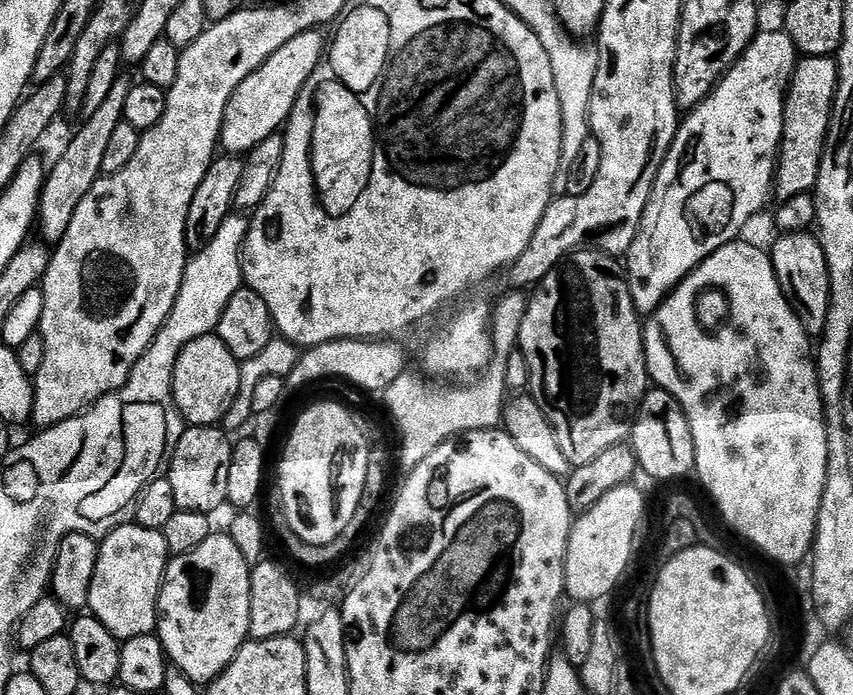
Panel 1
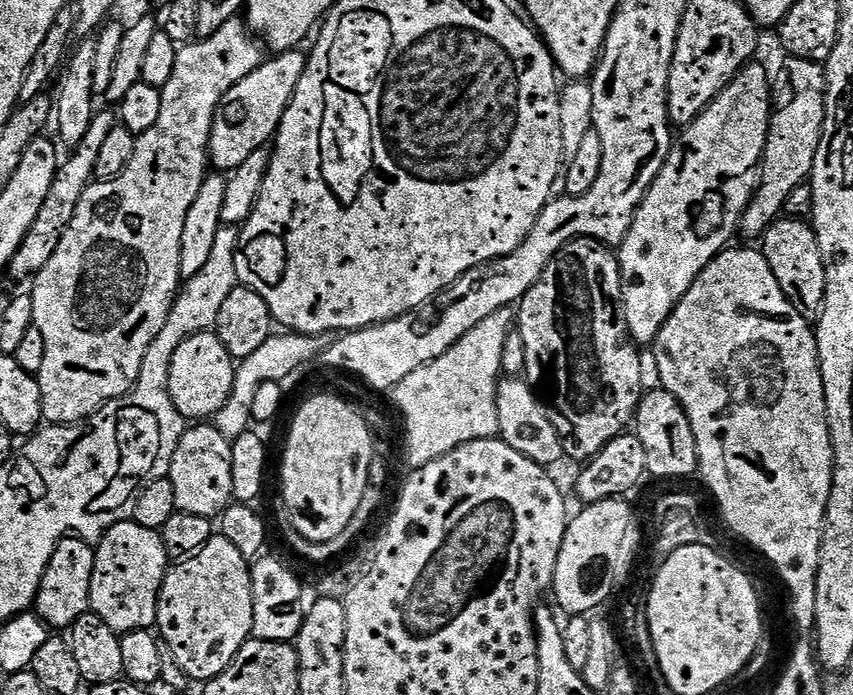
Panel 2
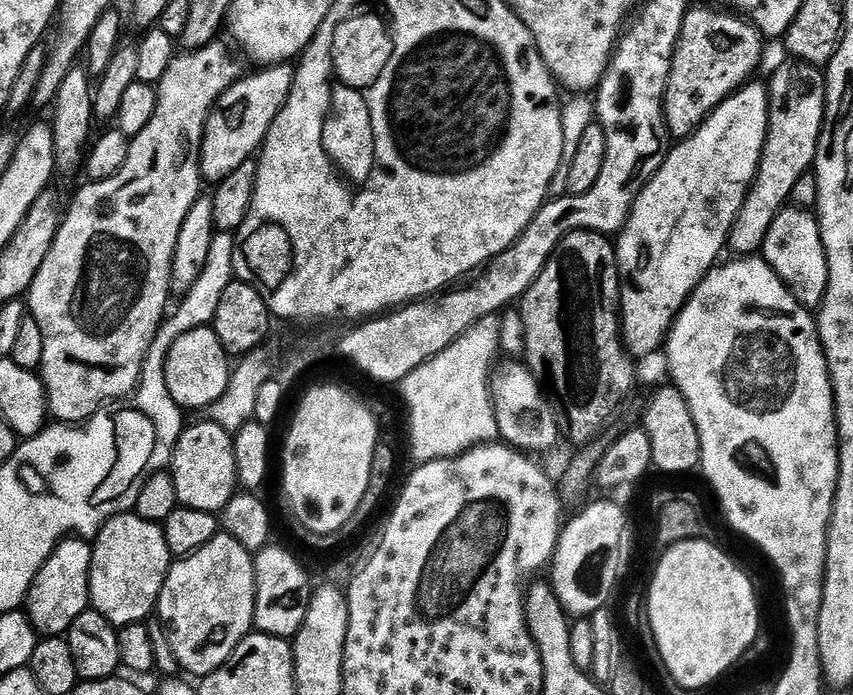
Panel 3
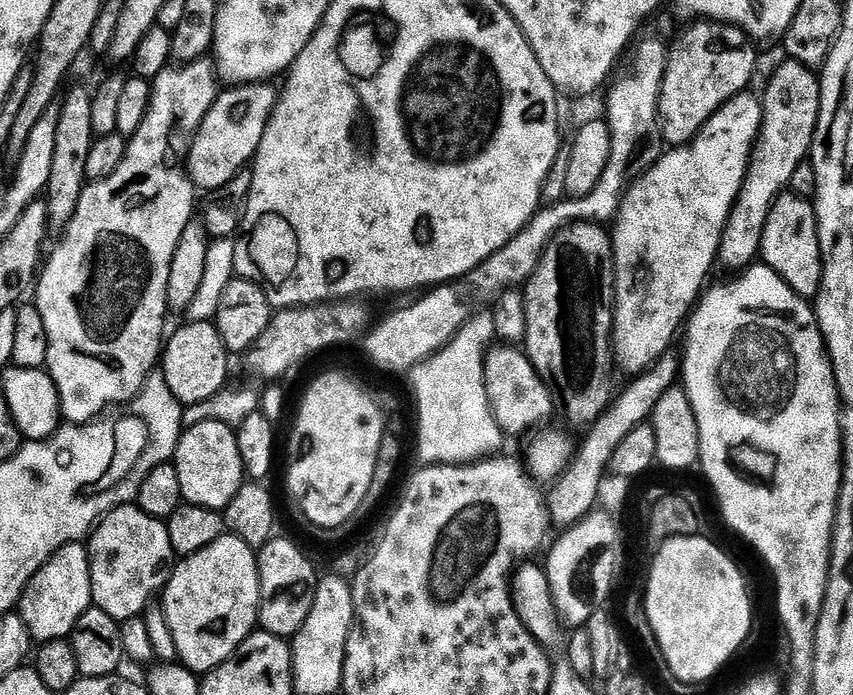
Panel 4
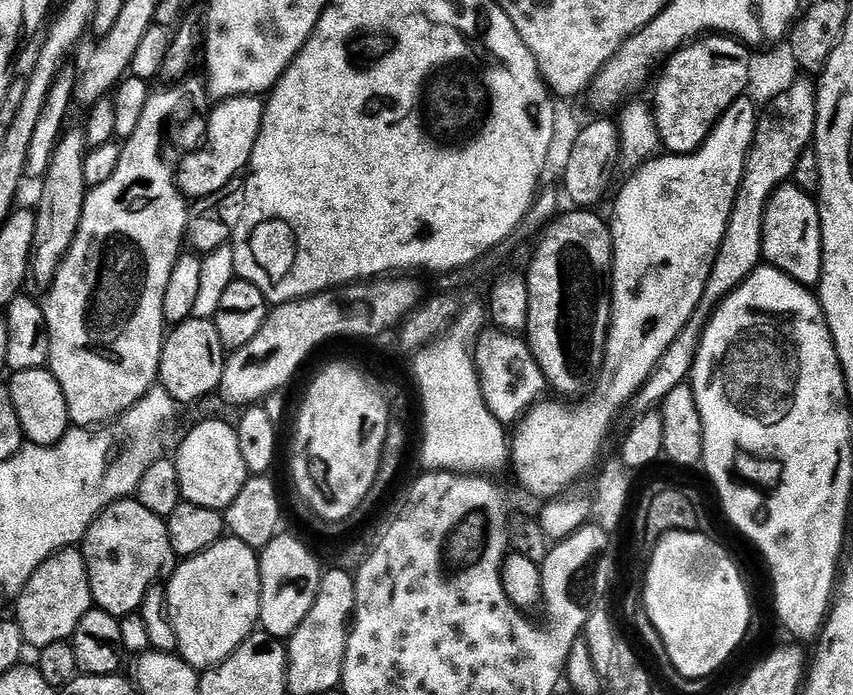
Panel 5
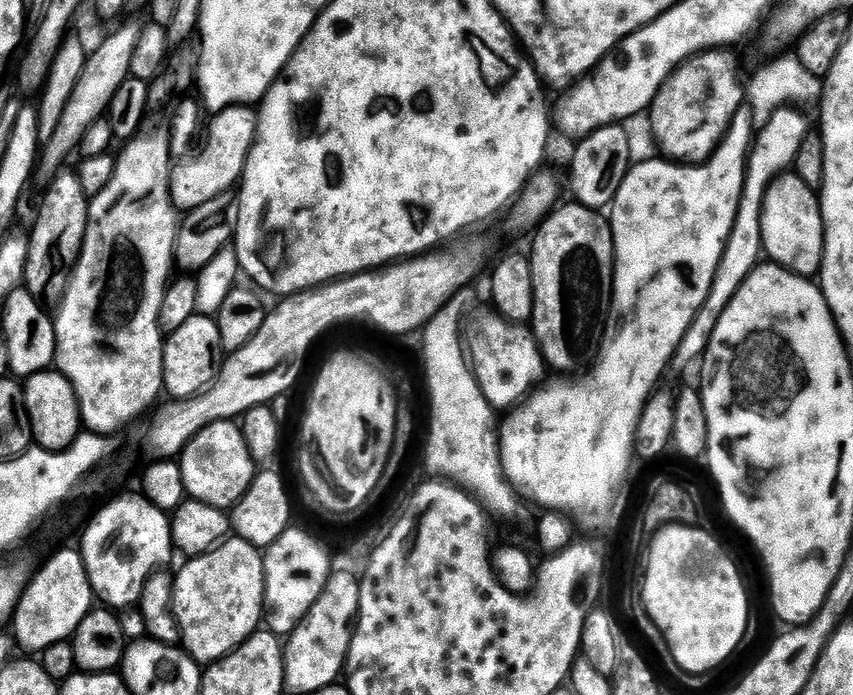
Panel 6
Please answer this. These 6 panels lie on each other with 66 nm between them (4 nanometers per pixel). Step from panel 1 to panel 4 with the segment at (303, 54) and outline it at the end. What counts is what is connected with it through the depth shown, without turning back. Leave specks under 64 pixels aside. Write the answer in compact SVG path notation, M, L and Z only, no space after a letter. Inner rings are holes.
M268 82L241 84L221 91L210 106L206 118L195 129L196 141L188 156L186 152L186 171L193 189L211 194L217 188L226 186L255 157L262 142L262 134L278 99L277 89Z

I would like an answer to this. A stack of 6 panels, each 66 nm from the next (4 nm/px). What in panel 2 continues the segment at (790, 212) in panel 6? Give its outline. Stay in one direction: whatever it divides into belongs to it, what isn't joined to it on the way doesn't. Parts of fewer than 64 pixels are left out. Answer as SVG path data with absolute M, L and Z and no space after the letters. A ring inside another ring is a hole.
M781 218L775 220L764 232L762 237L762 251L774 278L778 278L778 286L786 294L786 298L791 304L808 314L819 313L824 306L824 295L826 294L826 270L824 269L824 259L818 246L818 238L811 223L804 218Z

